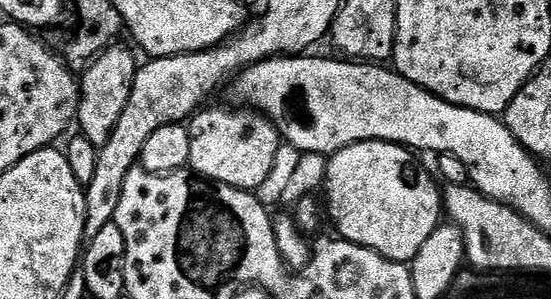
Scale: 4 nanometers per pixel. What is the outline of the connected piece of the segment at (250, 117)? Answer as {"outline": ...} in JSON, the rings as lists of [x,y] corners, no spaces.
{"outline":[[[254,108],[207,109],[200,109],[189,122],[190,169],[200,178],[238,190],[258,191],[265,176],[269,176],[273,168],[273,160],[277,160],[277,148],[281,145],[279,129]]]}

